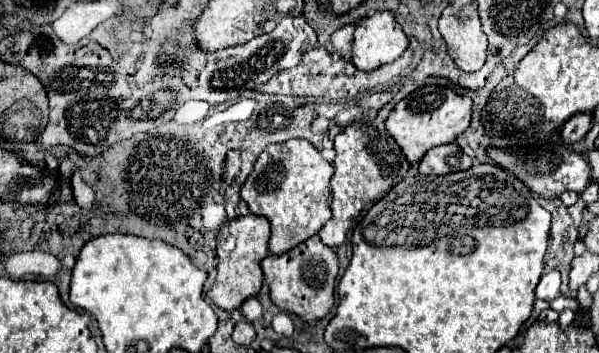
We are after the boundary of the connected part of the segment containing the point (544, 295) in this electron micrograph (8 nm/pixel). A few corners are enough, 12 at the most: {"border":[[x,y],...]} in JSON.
{"border":[[546,271],[536,299],[552,303],[560,295],[560,273]]}

